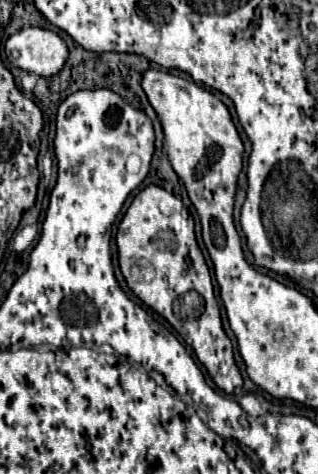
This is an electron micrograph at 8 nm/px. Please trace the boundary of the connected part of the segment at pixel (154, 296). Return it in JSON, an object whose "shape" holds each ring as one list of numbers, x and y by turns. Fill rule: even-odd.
{"shape":[[151,184,143,188,131,202,119,224,115,242,119,268,131,292,139,300,143,300,143,304,163,316,195,350,199,362,207,368,213,382,223,392,233,394,233,390,243,384,243,378,233,360,231,340,223,330,221,312,213,294,211,272,195,240,193,218,187,206,167,190],[143,260,149,262,153,268,153,276,149,282,137,280,133,276,133,268,141,266]]}

